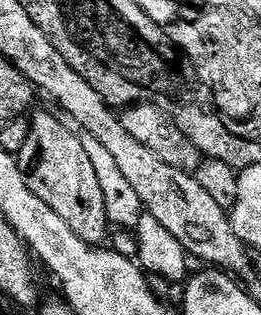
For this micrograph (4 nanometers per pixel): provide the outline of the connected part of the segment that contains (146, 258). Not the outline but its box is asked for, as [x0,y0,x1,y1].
[80,133,190,281]

